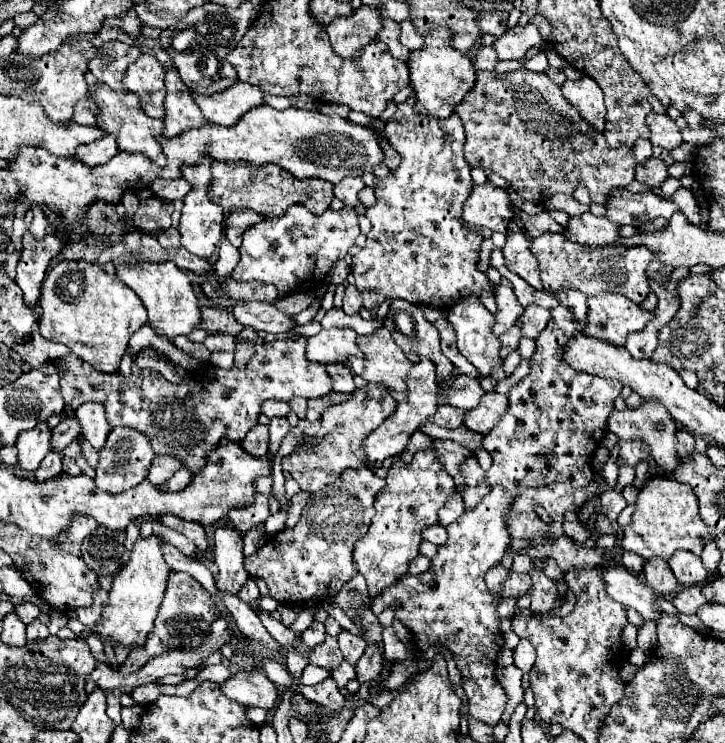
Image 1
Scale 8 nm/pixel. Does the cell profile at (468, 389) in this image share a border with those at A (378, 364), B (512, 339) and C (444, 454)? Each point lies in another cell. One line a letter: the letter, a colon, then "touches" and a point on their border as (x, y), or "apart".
A: apart
B: apart
C: apart

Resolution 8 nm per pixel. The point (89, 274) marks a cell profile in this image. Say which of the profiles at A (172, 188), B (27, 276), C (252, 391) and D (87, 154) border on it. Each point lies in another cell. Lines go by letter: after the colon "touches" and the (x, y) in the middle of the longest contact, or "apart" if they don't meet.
A: apart
B: touches (40, 293)
C: touches (91, 364)
D: apart

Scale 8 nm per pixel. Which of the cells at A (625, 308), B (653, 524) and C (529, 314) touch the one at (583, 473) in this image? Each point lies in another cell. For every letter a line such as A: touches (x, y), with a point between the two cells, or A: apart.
A: touches (586, 315)
B: apart
C: touches (545, 326)

